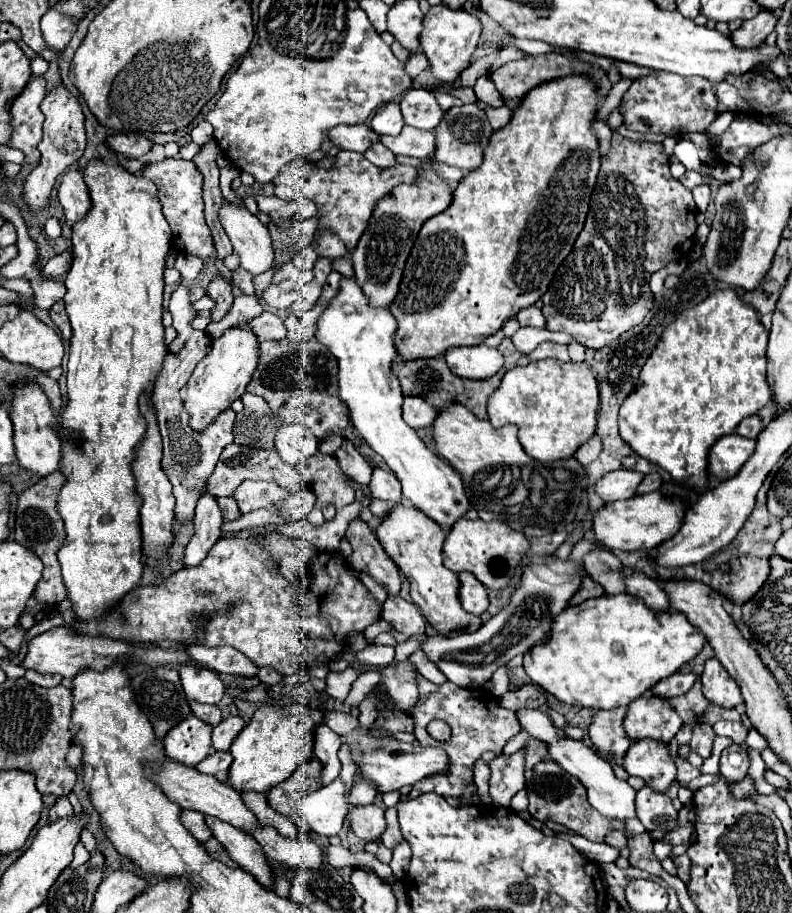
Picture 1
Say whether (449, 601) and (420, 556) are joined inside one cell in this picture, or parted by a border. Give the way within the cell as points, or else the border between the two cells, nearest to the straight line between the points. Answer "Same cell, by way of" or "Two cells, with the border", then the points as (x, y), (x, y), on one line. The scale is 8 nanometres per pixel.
Same cell, by way of (429, 582)

